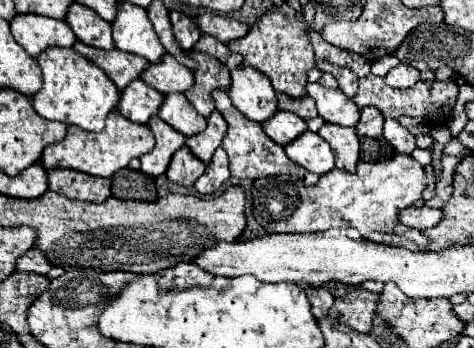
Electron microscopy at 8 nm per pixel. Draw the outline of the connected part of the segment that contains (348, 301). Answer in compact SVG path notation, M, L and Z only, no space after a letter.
M354 288L346 296L334 300L334 306L328 310L328 318L334 318L340 324L346 324L358 332L370 332L372 320L376 314L378 294L364 288Z

